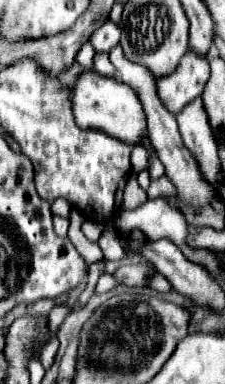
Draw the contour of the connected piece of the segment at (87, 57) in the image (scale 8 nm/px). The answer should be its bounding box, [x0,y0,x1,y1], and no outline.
[77,43,95,67]

